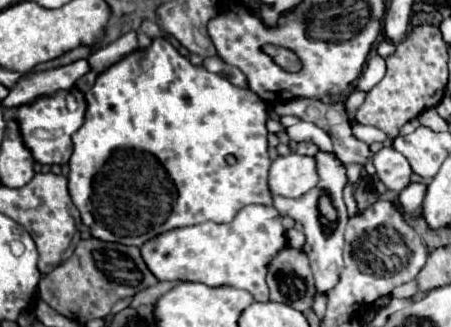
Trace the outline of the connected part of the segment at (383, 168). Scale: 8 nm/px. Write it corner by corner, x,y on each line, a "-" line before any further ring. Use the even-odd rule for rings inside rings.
383,148
377,154
373,154
373,164
375,164
377,176
389,190
399,192
411,182
411,174
413,174
411,164
401,152
393,148

